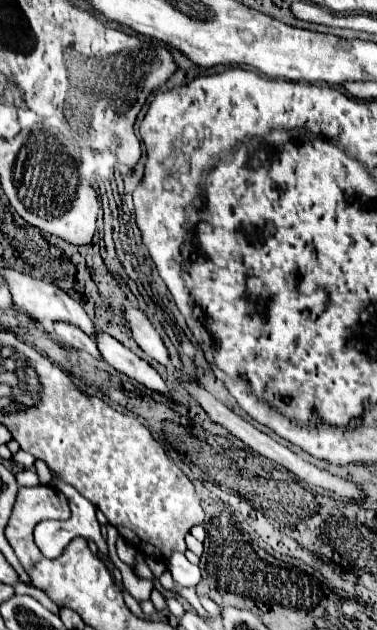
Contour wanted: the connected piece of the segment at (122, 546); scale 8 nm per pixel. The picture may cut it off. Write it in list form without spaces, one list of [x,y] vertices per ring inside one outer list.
[[[119,536],[118,541],[116,542],[116,551],[117,555],[119,555],[119,559],[121,559],[123,563],[127,563],[129,567],[135,565],[135,557],[137,557],[139,551],[137,551],[135,547],[131,547],[122,536]]]

